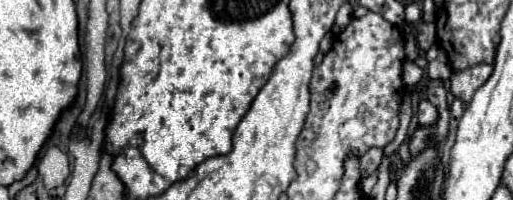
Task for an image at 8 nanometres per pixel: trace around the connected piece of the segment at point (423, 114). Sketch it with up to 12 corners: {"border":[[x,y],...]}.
{"border":[[420,100],[416,118],[418,126],[434,126],[438,108]]}

